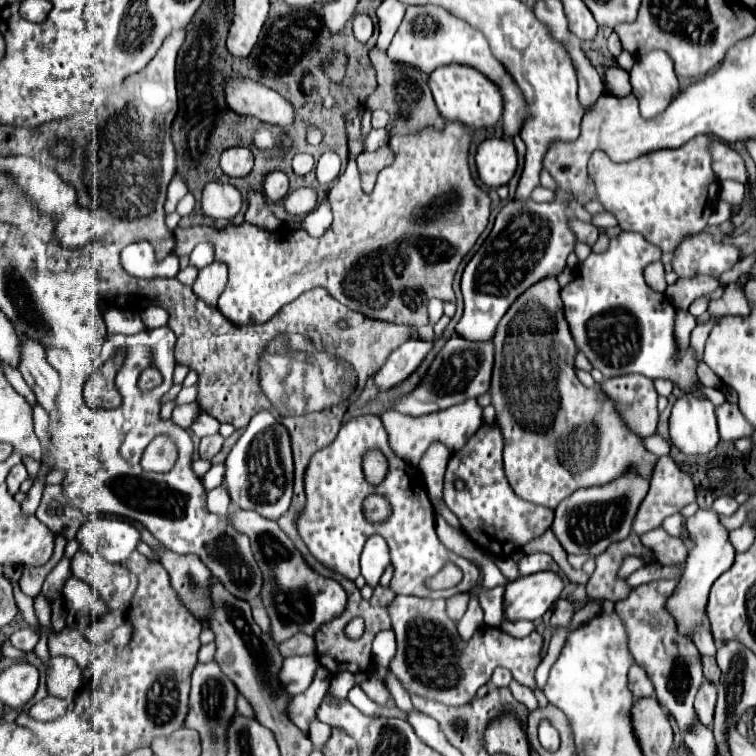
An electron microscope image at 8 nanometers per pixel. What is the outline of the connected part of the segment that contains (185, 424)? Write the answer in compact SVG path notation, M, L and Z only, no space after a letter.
M191 402L191 404L181 404L181 406L177 406L175 410L173 410L173 416L171 416L171 420L175 420L175 424L179 424L181 428L191 428L191 424L199 418L199 414L201 414L203 410L201 410L201 406L197 404L197 402Z

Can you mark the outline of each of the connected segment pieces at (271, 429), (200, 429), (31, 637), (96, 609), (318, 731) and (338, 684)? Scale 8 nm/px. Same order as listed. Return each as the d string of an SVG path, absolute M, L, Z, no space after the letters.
M259 410L225 460L225 484L231 500L243 510L253 510L269 520L279 520L293 498L293 472L289 430L269 410Z
M203 414L203 416L199 418L199 424L195 424L195 428L191 428L191 432L193 432L197 438L213 436L213 434L217 434L217 432L219 432L219 426L221 426L221 424L219 424L213 416Z
M21 628L21 630L15 630L9 640L15 648L19 648L23 652L33 652L33 648L39 640L39 634L33 628Z
M69 576L63 584L63 598L67 611L77 616L77 619L85 619L87 616L97 620L101 618L109 606L103 602L103 598L97 594L97 590L93 590L87 582Z
M315 722L311 724L311 732L309 732L309 738L313 742L313 748L321 750L325 746L325 742L329 740L329 734L331 734L331 728L327 724L321 724L321 722Z
M339 672L333 676L331 680L331 686L327 690L327 698L333 698L333 700L345 700L347 692L355 686L353 682L353 674L351 672Z

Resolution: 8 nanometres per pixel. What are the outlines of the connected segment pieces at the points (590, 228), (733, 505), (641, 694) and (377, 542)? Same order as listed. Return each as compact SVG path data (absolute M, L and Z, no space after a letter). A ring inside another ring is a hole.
M571 218L569 220L569 226L571 230L575 232L577 240L585 242L585 244L595 244L597 236L599 236L599 230L593 226L593 224L587 224L587 222L581 222L579 218Z
M719 496L715 502L713 502L713 510L721 516L733 516L737 510L739 510L739 504L735 498L731 496Z
M635 664L631 668L629 676L631 676L631 692L633 692L635 698L647 698L647 696L651 696L655 692L651 678L647 676L647 672L639 664Z
M373 534L367 540L363 554L361 554L361 576L367 580L367 584L375 588L389 562L391 562L391 556L389 556L387 542L383 540L383 536Z

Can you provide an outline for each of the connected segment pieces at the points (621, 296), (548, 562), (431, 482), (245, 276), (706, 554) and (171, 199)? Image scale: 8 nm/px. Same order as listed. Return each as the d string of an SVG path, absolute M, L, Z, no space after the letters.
M621 232L619 236L611 238L609 248L605 252L601 254L591 252L583 262L579 262L577 278L561 290L565 316L577 348L605 378L623 374L643 374L651 380L665 378L673 382L683 394L695 394L707 400L707 396L699 390L699 376L697 376L699 360L695 356L693 346L687 346L683 352L679 350L675 338L675 310L671 302L667 298L657 298L659 294L651 290L643 280L643 268L659 260L659 256L661 256L659 248L647 244L647 240L635 232Z
M527 554L517 562L519 568L519 576L527 576L527 574L535 574L541 570L559 570L559 566L553 562L553 558L549 554Z
M433 442L419 460L418 469L422 474L427 494L437 506L443 500L443 474L447 468L451 453L445 445Z
M453 120L453 122L445 122L445 128L443 130L437 130L437 128L423 128L419 132L413 132L413 134L407 134L407 136L391 136L389 140L389 146L395 154L395 162L389 166L389 168L383 168L379 172L379 178L377 178L377 184L373 188L373 192L365 194L359 186L359 172L355 168L353 162L349 162L347 170L333 182L331 190L329 190L329 202L331 202L331 210L333 210L333 224L331 228L319 236L319 238L313 238L309 236L303 230L277 230L277 232L269 232L269 230L263 230L259 226L253 226L253 224L229 224L225 226L223 230L215 230L215 228L207 228L207 226L193 226L193 228L175 228L175 234L177 234L177 250L175 254L177 256L183 256L183 254L191 254L193 246L203 242L203 240L209 240L215 244L215 260L221 260L227 264L229 268L229 282L227 282L227 288L225 288L225 294L219 296L219 302L217 302L217 308L223 316L227 316L231 322L235 324L249 324L249 322L267 322L271 320L285 304L293 302L295 298L299 298L299 294L315 288L315 286L323 286L331 292L331 296L335 300L339 300L341 304L345 304L349 310L355 310L355 312L361 312L369 318L375 318L375 320L383 320L383 322L391 322L391 324L407 324L411 328L421 328L425 326L427 322L427 312L425 308L413 308L413 292L421 298L421 300L429 300L429 298L439 298L439 300L455 300L455 294L453 294L453 276L463 260L463 256L473 248L473 244L477 242L479 234L485 230L487 222L489 222L489 214L491 214L491 198L487 196L487 192L483 192L475 180L471 178L471 170L469 170L469 146L471 146L471 130Z
M699 510L695 516L691 516L687 520L687 532L689 532L689 540L693 542L693 552L689 552L687 556L685 574L679 582L679 588L675 590L675 596L671 596L671 600L667 602L667 608L671 608L671 614L679 620L679 628L683 628L683 632L693 632L693 640L701 656L715 656L717 646L709 632L705 606L713 582L731 568L735 558L735 548L729 542L729 530L719 522L713 510Z
M175 174L171 184L169 184L169 190L167 190L167 202L165 202L165 212L171 214L177 206L177 202L187 194L187 184L185 184L185 178Z

